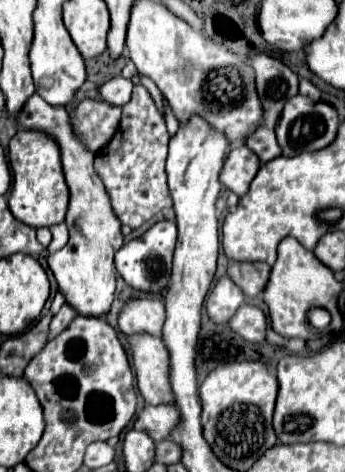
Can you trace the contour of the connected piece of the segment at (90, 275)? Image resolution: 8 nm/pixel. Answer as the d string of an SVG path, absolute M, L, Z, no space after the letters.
M34 94L18 114L18 120L28 130L42 130L58 140L62 152L62 166L66 182L70 186L70 206L66 214L66 224L70 230L68 244L48 256L48 266L58 280L60 292L66 294L66 302L74 306L84 316L102 316L110 310L114 298L114 254L124 244L122 224L114 216L108 192L94 170L94 152L74 136L68 110L54 108L46 104L38 94Z

